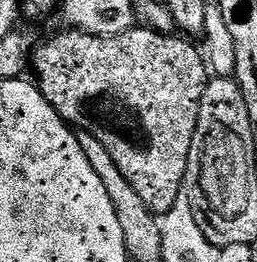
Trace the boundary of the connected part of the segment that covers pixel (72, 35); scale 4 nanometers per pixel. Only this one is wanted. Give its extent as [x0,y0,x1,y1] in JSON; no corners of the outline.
[34,27,210,215]

